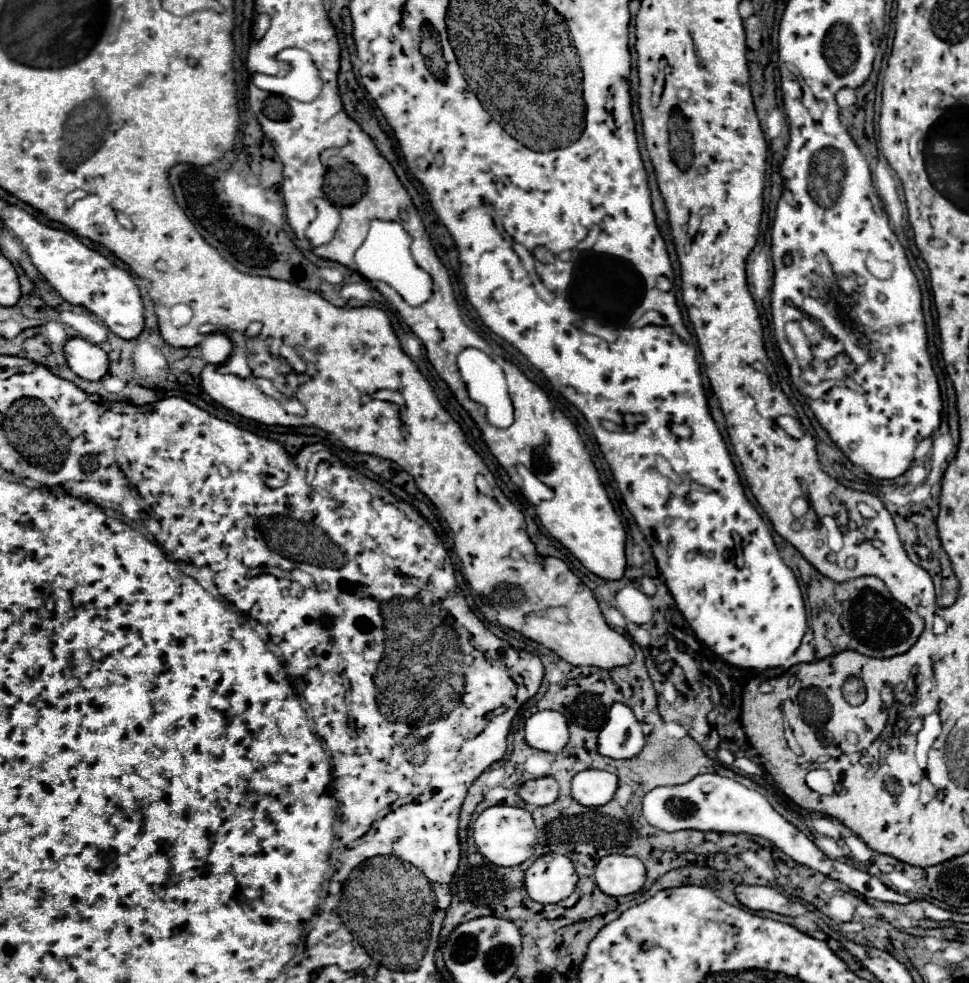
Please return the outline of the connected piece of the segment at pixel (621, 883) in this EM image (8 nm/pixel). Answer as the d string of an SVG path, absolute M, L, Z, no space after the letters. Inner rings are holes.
M604 856L596 864L594 880L598 888L608 896L634 894L644 886L646 868L636 856Z

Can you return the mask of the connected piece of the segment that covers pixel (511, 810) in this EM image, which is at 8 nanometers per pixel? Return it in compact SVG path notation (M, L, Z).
M492 806L484 810L474 826L472 826L472 836L478 852L488 858L496 866L518 866L524 860L528 860L534 854L536 846L536 826L528 810L524 808L514 808L514 806Z

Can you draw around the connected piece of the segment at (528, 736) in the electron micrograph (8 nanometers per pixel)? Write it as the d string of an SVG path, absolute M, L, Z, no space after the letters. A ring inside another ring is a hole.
M540 710L526 720L524 740L544 752L560 752L568 742L568 722L560 712Z

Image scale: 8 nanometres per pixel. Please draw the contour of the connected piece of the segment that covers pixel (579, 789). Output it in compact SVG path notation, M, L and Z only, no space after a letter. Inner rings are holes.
M582 770L572 778L572 796L582 806L602 806L612 800L618 778L606 770Z

